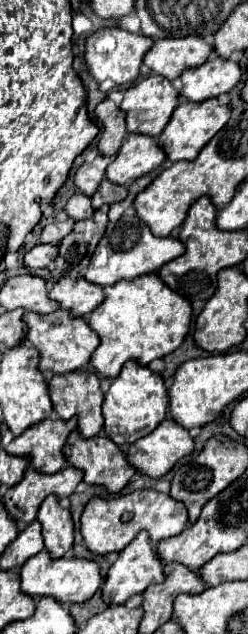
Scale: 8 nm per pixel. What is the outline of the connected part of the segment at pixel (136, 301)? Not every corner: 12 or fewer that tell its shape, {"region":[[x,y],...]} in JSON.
{"region":[[157,274],[105,288],[91,356],[115,378],[175,352],[193,306]]}

